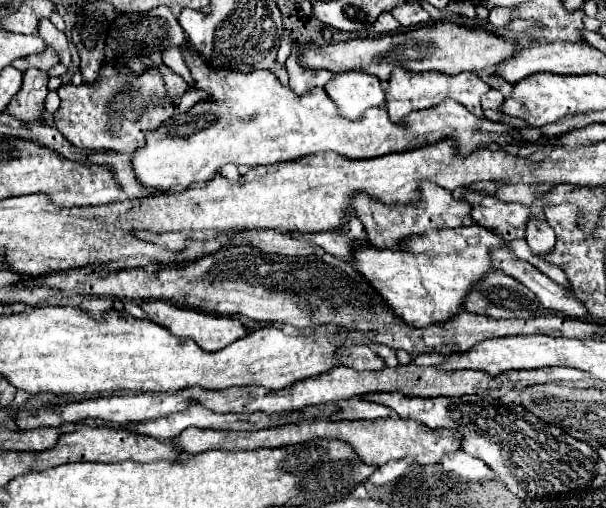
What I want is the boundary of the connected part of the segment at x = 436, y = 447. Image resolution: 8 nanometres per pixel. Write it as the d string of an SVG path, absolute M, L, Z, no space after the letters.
M389 417L379 421L301 421L293 425L283 427L271 427L265 431L215 431L215 429L185 429L173 443L179 445L179 449L187 449L187 453L203 453L209 449L229 449L229 451L245 451L245 449L259 449L259 447L287 447L297 445L313 439L339 439L347 443L355 455L367 463L381 467L389 461L397 459L413 459L417 465L437 465L443 461L445 455L461 449L461 435L455 433L455 429L443 429L433 431L413 419L401 419L401 417Z

